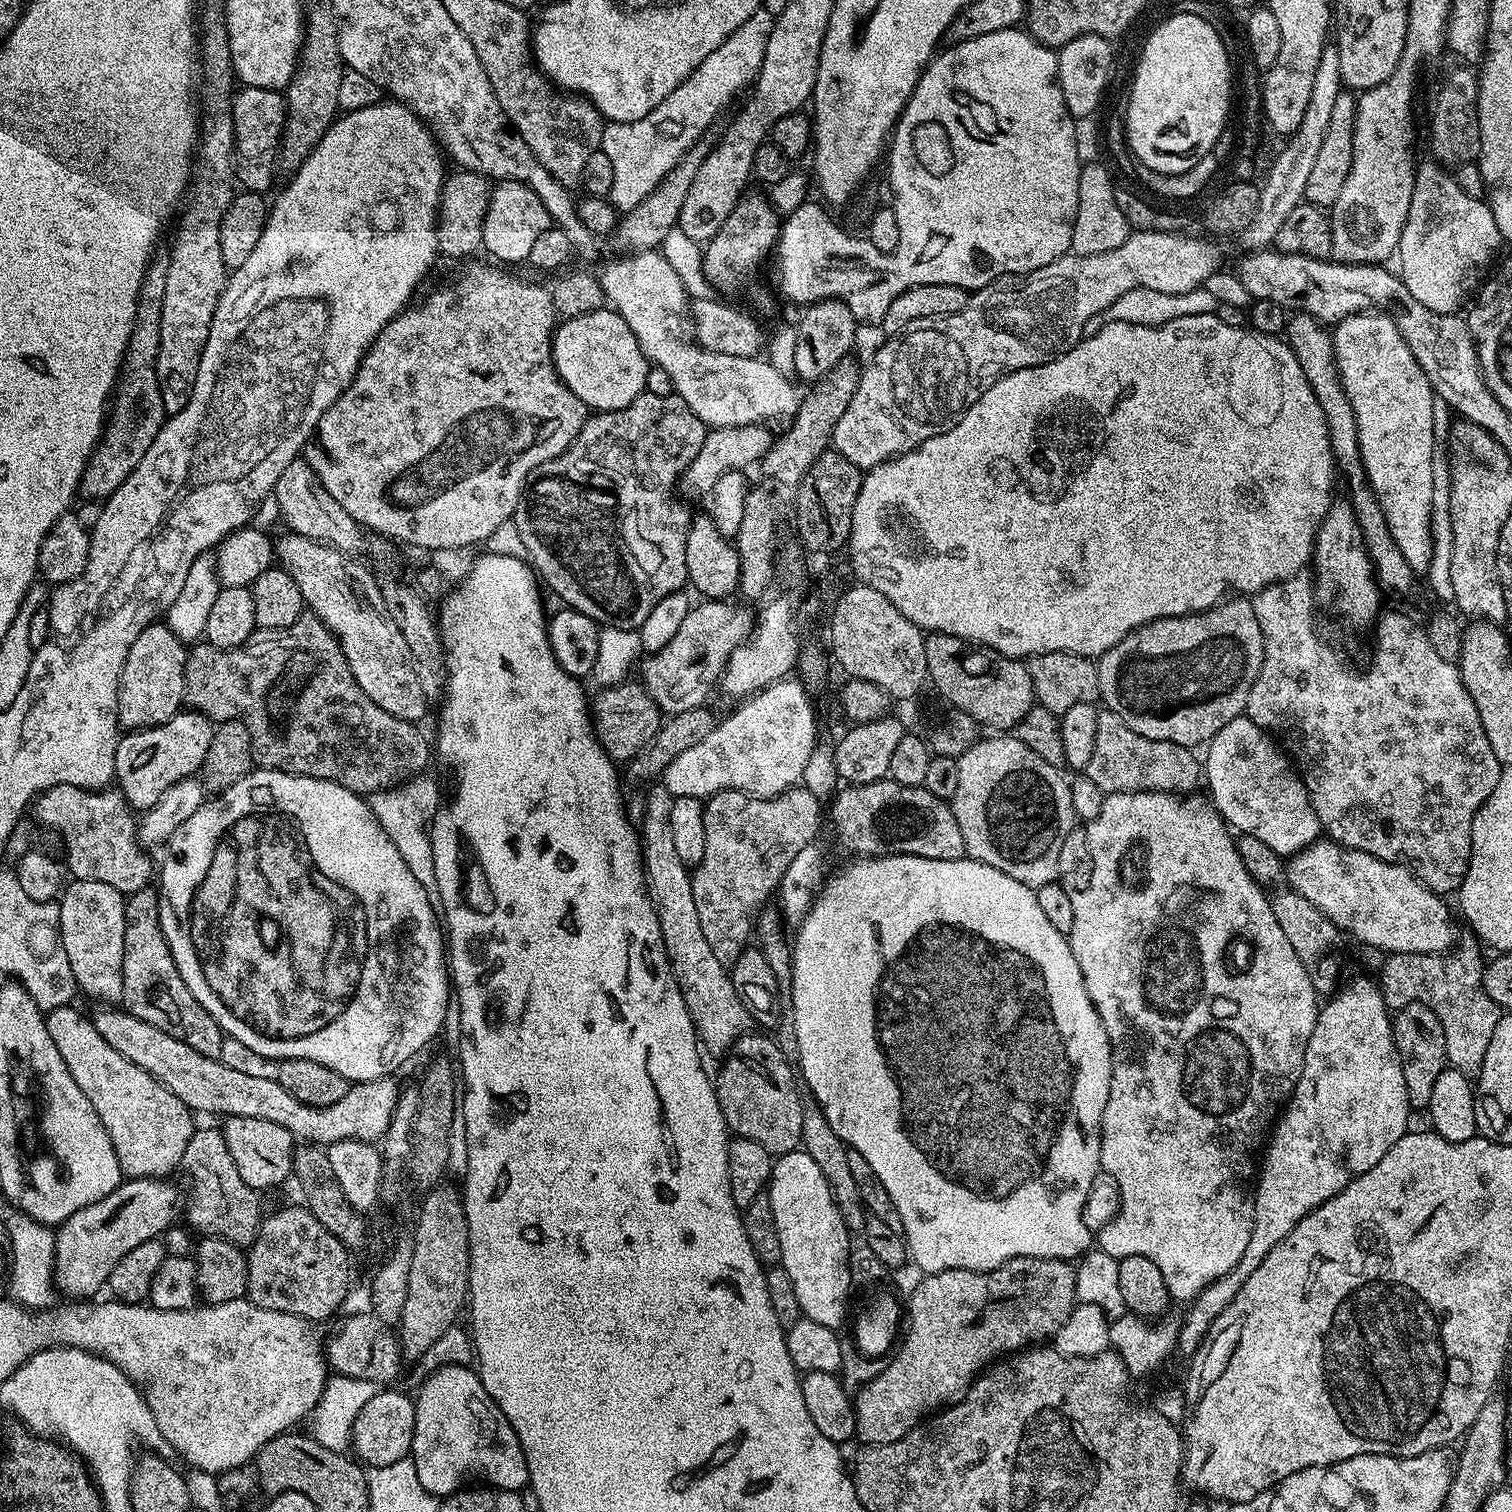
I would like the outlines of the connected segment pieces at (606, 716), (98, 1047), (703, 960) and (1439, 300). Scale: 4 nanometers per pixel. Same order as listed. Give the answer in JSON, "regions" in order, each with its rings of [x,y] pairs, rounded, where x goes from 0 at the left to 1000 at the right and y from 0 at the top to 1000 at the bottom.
{"regions":[[[[418,452],[397,454],[397,458],[394,461],[392,460],[390,463],[390,473],[394,490],[399,494],[401,499],[406,504],[417,503],[421,497],[433,489],[438,478],[437,470],[433,462],[426,456],[425,452]]],[[[50,666],[37,667],[31,670],[32,681],[33,687],[36,687],[36,692],[38,692],[38,697],[41,697],[41,702],[46,708],[49,716],[52,716],[52,721],[60,726],[60,731],[65,734],[65,739],[67,745],[70,745],[70,750],[73,750],[73,755],[75,758],[75,763],[78,763],[79,774],[83,778],[92,779],[99,778],[101,779],[108,779],[120,772],[123,761],[123,755],[126,755],[128,748],[128,736],[109,717],[106,717],[101,712],[97,710],[89,702],[81,700],[67,684],[61,678],[60,674],[53,669],[50,669]]],[[[432,518],[429,522],[429,527],[426,529],[426,543],[422,545],[429,595],[434,599],[442,636],[454,663],[454,668],[460,679],[462,690],[466,696],[479,697],[489,685],[495,682],[495,677],[497,678],[498,674],[485,655],[482,641],[472,634],[472,628],[470,628],[462,610],[456,574],[451,570],[451,567],[448,567],[443,547],[443,533],[446,528],[439,522],[438,518]]],[[[940,105],[937,109],[933,142],[930,142],[930,149],[927,149],[925,165],[925,182],[930,192],[933,192],[940,202],[951,208],[963,208],[972,200],[972,196],[985,182],[993,159],[991,147],[988,147],[984,134],[972,131],[956,109],[944,105]]]]}

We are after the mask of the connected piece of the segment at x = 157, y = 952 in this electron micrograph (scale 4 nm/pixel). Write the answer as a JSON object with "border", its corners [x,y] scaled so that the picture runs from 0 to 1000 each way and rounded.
{"border":[[[99,586],[87,591],[82,599],[82,604],[83,620],[81,636],[81,666],[91,673],[94,673],[94,676],[99,676],[99,679],[104,679],[104,681],[110,681],[110,684],[123,689],[123,692],[128,692],[131,697],[145,699],[149,690],[149,684],[144,679],[144,676],[142,676],[142,673],[136,671],[131,660],[126,657],[126,652],[123,652],[123,649],[120,649],[118,644],[118,639],[107,618],[106,594],[104,588]]]}

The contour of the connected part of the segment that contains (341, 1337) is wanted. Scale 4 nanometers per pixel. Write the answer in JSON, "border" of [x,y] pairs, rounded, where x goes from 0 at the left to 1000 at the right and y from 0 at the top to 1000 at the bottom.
{"border":[[[247,869],[233,870],[220,884],[216,886],[216,902],[220,908],[246,913],[254,917],[265,907],[266,895],[263,882],[254,876]]]}

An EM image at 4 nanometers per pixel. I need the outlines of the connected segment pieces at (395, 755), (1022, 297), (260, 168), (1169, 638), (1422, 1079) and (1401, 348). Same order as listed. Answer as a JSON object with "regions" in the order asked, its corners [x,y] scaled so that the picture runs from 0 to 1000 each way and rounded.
{"regions":[[[[202,406],[194,411],[193,415],[179,415],[167,420],[159,429],[142,429],[141,426],[132,425],[130,429],[124,431],[124,437],[122,438],[122,466],[128,471],[133,471],[141,478],[149,476],[159,476],[164,481],[167,486],[167,504],[169,508],[178,508],[182,511],[190,511],[192,513],[204,513],[216,517],[221,517],[229,522],[235,524],[239,527],[243,528],[247,524],[251,524],[253,521],[259,521],[276,512],[280,511],[280,508],[284,505],[284,489],[277,484],[276,479],[272,476],[261,475],[250,464],[245,464],[237,454],[231,440],[229,438],[229,433],[226,431],[226,427],[222,420],[212,411],[211,408]]],[[[749,152],[747,153],[745,160],[742,160],[742,163],[739,163],[737,165],[731,165],[731,168],[718,168],[718,169],[707,168],[694,173],[694,176],[689,176],[683,180],[671,180],[659,183],[651,190],[645,191],[641,195],[639,202],[636,205],[634,205],[634,208],[621,209],[620,210],[607,210],[604,213],[602,213],[596,218],[595,222],[585,226],[587,228],[583,228],[577,234],[577,239],[574,241],[573,240],[571,241],[569,252],[565,258],[565,263],[562,263],[562,269],[560,269],[560,274],[557,274],[557,276],[554,276],[554,279],[550,285],[550,296],[556,299],[557,303],[565,306],[565,308],[567,308],[569,311],[581,308],[584,304],[589,304],[591,302],[596,302],[598,299],[604,298],[610,292],[612,292],[616,288],[623,287],[628,282],[631,282],[632,278],[634,278],[636,272],[638,272],[651,258],[655,255],[657,255],[657,253],[660,253],[661,249],[665,249],[665,247],[673,246],[677,243],[683,243],[707,233],[718,222],[717,216],[718,213],[721,213],[721,210],[724,210],[724,208],[726,208],[729,205],[733,204],[737,200],[739,200],[739,197],[742,197],[742,194],[745,194],[745,192],[757,190],[758,192],[766,192],[768,194],[789,193],[789,192],[794,190],[798,187],[798,184],[800,184],[800,181],[808,179],[807,167],[798,159],[780,155],[783,155],[780,153],[753,153]]],[[[159,58],[153,64],[153,80],[156,97],[155,99],[156,118],[159,125],[177,128],[180,116],[184,114],[185,91],[188,89],[189,66],[185,61]]],[[[812,396],[793,406],[774,407],[757,413],[755,415],[751,415],[749,418],[745,419],[745,422],[742,422],[737,427],[734,427],[734,430],[731,430],[725,437],[728,463],[729,468],[732,470],[739,472],[739,475],[742,475],[742,478],[745,478],[745,480],[747,480],[747,483],[750,483],[750,485],[755,485],[755,488],[763,488],[766,491],[776,491],[779,493],[784,493],[791,496],[793,495],[793,492],[794,494],[798,493],[799,490],[803,488],[803,485],[806,485],[806,483],[808,483],[808,480],[816,478],[816,475],[823,473],[827,454],[829,454],[829,451],[835,443],[835,437],[836,423],[835,422],[835,417],[832,415],[832,408],[829,406],[827,396]]],[[[933,664],[921,672],[921,686],[927,702],[927,713],[930,713],[932,731],[935,733],[944,733],[948,722],[948,716],[958,704],[956,684],[954,684],[954,676],[951,676],[951,671],[948,671],[946,665]]],[[[909,205],[907,206],[896,206],[894,209],[890,210],[890,212],[883,215],[880,218],[880,220],[886,252],[890,258],[890,263],[893,263],[893,269],[896,270],[896,276],[898,279],[898,295],[901,300],[902,310],[905,314],[905,321],[907,322],[913,333],[914,340],[917,341],[919,353],[922,356],[925,364],[927,364],[927,369],[930,369],[930,372],[934,375],[935,379],[944,379],[944,373],[947,371],[947,330],[948,329],[948,305],[947,304],[950,302],[950,272],[947,271],[947,265],[948,265],[947,256],[940,245],[940,242],[938,242],[935,234],[933,234],[933,229],[930,229],[925,216],[915,207]]]]}

